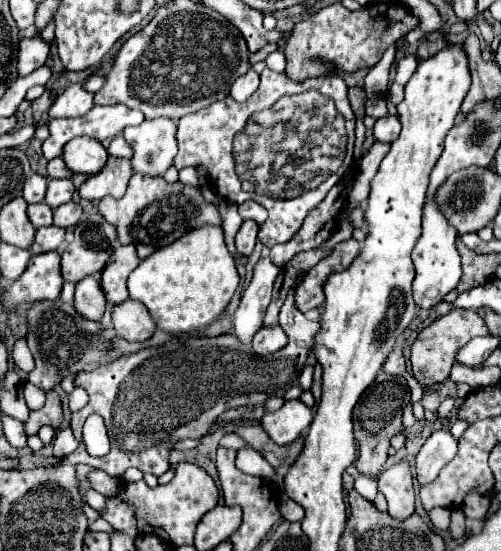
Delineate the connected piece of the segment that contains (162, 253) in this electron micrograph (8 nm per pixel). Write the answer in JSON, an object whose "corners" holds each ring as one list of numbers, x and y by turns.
{"corners":[[209,224,193,228,187,236,175,240,175,244,159,248,159,252,141,260,127,280,129,296,143,302,157,328,167,334,205,330,223,314,237,286,239,274,235,260,225,246,223,230]]}

